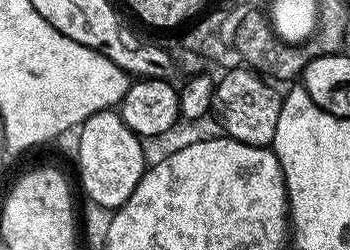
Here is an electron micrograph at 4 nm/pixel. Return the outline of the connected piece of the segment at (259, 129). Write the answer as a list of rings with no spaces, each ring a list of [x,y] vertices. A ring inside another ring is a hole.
[[[228,68],[222,75],[223,77],[218,77],[215,85],[215,97],[211,107],[223,124],[224,133],[249,146],[265,148],[274,145],[277,118],[281,118],[283,105],[280,89],[275,89],[278,87],[274,83],[268,82],[260,73],[253,72],[250,68]]]

